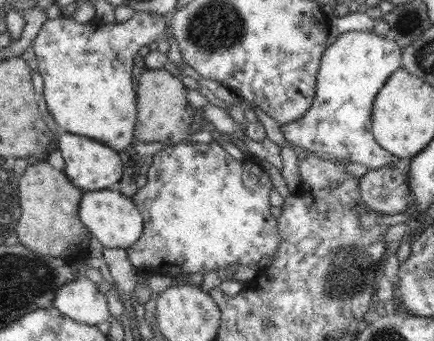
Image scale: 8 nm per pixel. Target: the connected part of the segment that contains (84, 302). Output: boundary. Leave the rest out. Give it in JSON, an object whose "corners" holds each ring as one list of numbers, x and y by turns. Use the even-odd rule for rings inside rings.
{"corners":[[84,276,76,277,74,280,62,285,59,289,56,289,53,306,62,315,86,325,98,325,105,320,111,319,106,296,98,291,96,283]]}

